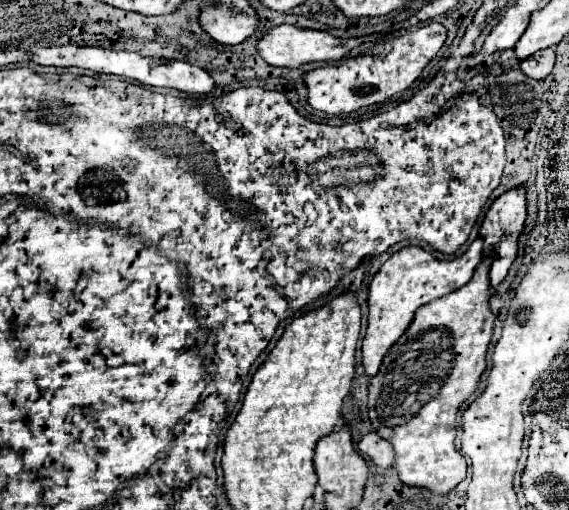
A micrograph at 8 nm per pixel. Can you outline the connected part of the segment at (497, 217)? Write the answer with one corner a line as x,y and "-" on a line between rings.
516,186
508,192
504,192
502,196
498,196
490,210
486,212
486,218
482,222
482,228
480,228
480,236
484,238
484,256
492,256
494,262
492,262
492,268
490,268
490,282
492,286
498,286
506,274
508,274
508,268
510,264
514,262
516,258
516,250
518,250
518,238
524,230
524,222
526,222
526,190
524,186

